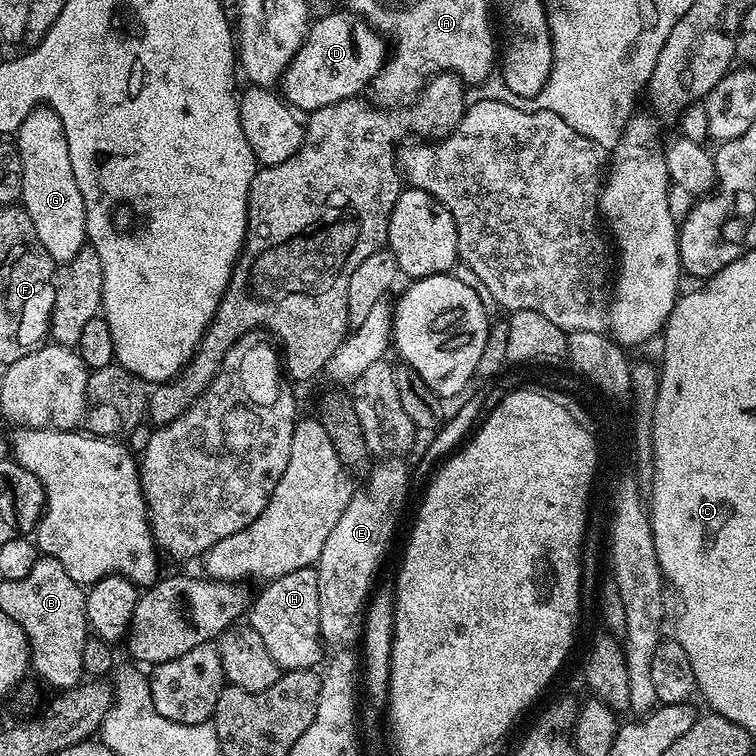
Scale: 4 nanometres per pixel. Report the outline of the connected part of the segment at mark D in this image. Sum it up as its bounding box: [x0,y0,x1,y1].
[278,11,385,114]

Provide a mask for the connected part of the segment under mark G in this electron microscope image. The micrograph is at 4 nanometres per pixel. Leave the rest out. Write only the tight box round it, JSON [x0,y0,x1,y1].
[14,107,88,265]

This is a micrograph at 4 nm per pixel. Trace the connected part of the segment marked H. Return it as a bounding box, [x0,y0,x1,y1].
[246,567,320,670]

